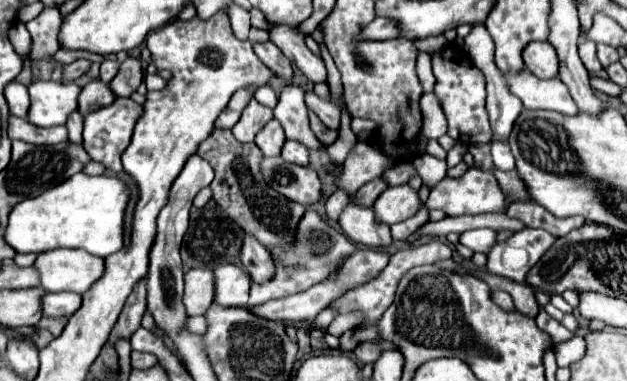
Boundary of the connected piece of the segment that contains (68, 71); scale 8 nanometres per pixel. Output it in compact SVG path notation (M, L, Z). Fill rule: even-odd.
M78 59L70 65L64 65L64 79L62 81L74 81L74 79L82 77L90 69L90 65L92 65L92 61L88 61L88 59Z

